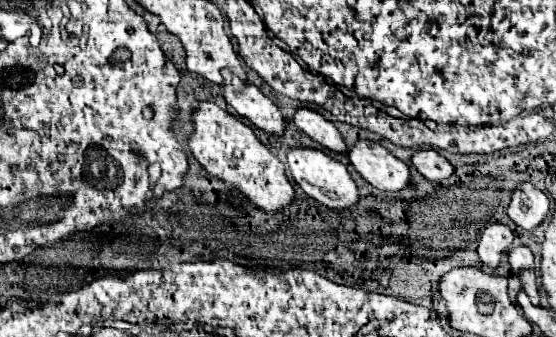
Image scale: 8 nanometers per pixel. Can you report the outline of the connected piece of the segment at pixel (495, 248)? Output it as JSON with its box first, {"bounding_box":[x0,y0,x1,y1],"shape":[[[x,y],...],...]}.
{"bounding_box":[478,224,514,268],"shape":[[[490,224],[478,242],[478,256],[482,260],[482,264],[494,268],[500,262],[500,256],[510,248],[514,240],[512,230],[506,224]]]}

